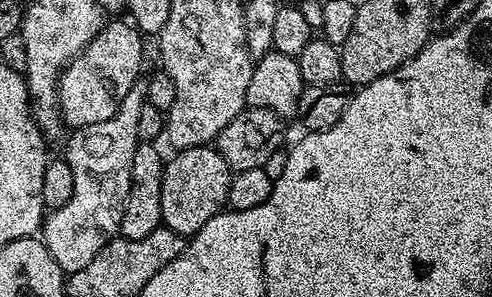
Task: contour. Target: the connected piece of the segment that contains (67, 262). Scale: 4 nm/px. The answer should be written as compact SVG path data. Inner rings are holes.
M139 82L124 94L118 113L108 122L96 122L92 126L71 131L64 158L72 166L76 186L72 186L72 198L64 206L53 209L43 219L40 239L56 258L63 273L79 272L104 250L110 240L119 235L124 214L124 202L130 193L132 158L139 146L138 127L140 110L146 105L146 85Z

